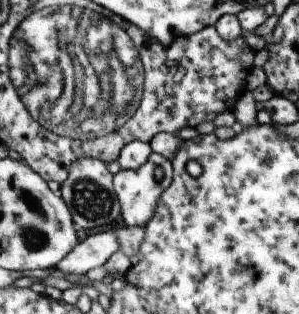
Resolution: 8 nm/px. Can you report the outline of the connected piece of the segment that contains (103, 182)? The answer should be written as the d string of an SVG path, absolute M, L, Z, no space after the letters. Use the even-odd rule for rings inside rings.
M91 157L75 160L69 166L67 178L60 183L63 202L71 211L75 228L101 228L117 221L120 214L120 204L113 188L113 176L102 160L93 160Z

